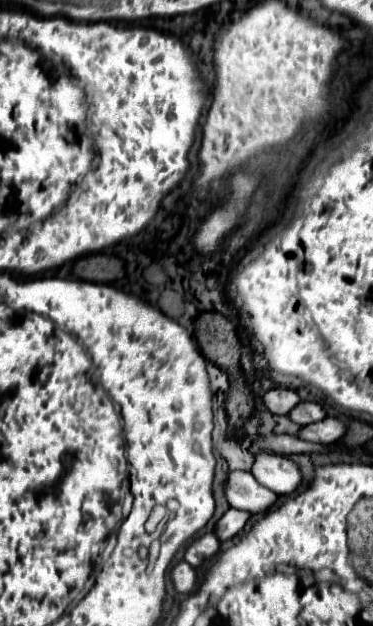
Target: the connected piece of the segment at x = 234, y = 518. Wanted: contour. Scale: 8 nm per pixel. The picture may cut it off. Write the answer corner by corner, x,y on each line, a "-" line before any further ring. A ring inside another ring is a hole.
227,509
225,515
217,521
213,533
215,533
221,541
231,539
233,535
237,535
237,533
245,527
247,521
249,521
249,513
237,511
237,509

